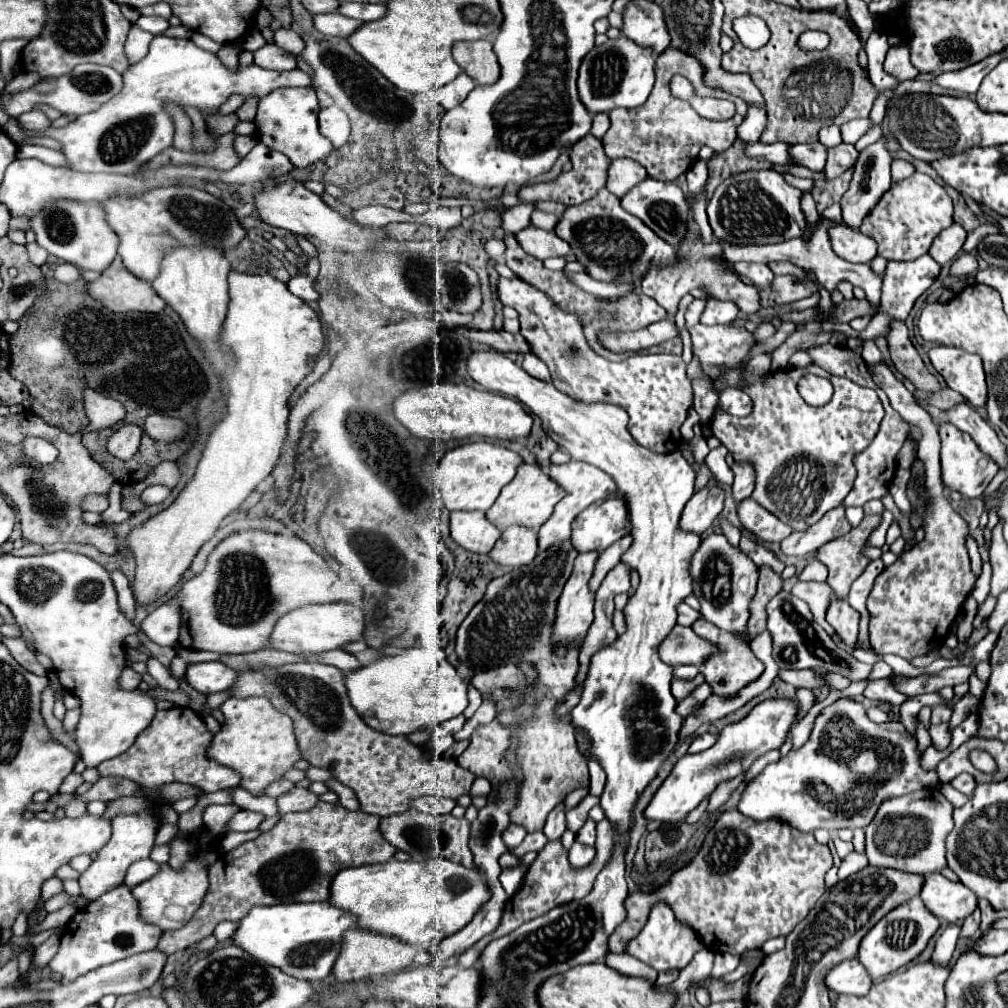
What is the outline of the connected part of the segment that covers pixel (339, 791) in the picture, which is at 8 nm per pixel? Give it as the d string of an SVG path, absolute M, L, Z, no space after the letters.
M324 781L324 785L338 795L338 801L340 801L342 807L346 807L348 811L358 809L358 799L356 799L354 791L350 791L348 787L342 787L342 783L338 783L338 781Z

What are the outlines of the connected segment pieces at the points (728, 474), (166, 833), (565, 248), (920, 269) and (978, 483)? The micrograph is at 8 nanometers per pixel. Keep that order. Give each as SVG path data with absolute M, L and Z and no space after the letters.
M718 447L718 449L712 449L708 455L706 455L706 459L704 459L704 463L706 463L706 467L712 471L712 475L718 479L718 481L722 481L722 483L732 483L732 471L728 469L728 465L726 465L726 449L724 447Z
M163 823L158 829L155 844L165 845L167 844L179 831L176 824Z
M526 227L518 231L516 239L528 255L542 261L548 257L566 257L570 253L570 245L564 239L560 239L552 231L544 231L538 227Z
M922 255L918 259L912 261L888 261L884 277L882 277L882 301L880 301L880 309L874 315L872 323L858 335L862 341L868 339L876 339L876 337L886 337L890 331L890 325L894 321L906 321L914 301L934 283L934 279L940 273L940 265L930 259L930 255Z
M942 423L938 427L938 431L940 431L940 437L942 437L940 459L942 459L942 481L944 481L944 485L950 487L952 491L962 493L964 497L970 497L970 499L980 497L984 493L984 489L988 487L988 483L998 473L996 461L990 455L982 453L980 447L974 443L974 439L968 433L956 429L954 425Z

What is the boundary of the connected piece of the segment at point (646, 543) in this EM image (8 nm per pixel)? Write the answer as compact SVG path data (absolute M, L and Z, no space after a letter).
M476 349L468 359L468 371L470 377L480 383L484 389L514 397L520 403L524 403L534 415L538 415L544 423L544 431L560 445L564 447L572 459L590 463L594 467L600 467L606 471L618 485L618 489L624 493L630 509L632 519L632 537L634 545L630 551L626 551L626 557L622 557L624 563L634 567L640 575L640 587L634 597L630 597L628 605L624 607L626 625L628 631L620 635L614 645L606 645L592 657L592 665L588 671L586 687L582 693L582 699L578 707L572 711L572 727L582 729L590 737L590 757L596 759L602 769L608 775L606 789L602 793L600 807L604 809L606 817L614 821L620 829L626 829L630 807L634 805L634 799L638 797L638 791L642 793L644 787L656 777L658 767L666 761L666 757L674 751L678 741L678 731L682 727L682 717L676 715L676 699L670 693L670 681L674 667L668 663L662 663L658 655L660 643L666 639L666 635L676 625L676 607L692 593L692 575L690 575L690 561L696 549L700 547L700 537L680 531L678 519L682 513L682 507L694 493L694 471L688 465L688 461L682 457L680 451L674 453L654 453L642 445L638 445L632 435L628 433L628 413L620 405L610 403L582 403L562 391L558 391L552 383L544 383L536 377L530 377L522 367L518 367L514 361L510 361L504 353L490 351L490 349Z

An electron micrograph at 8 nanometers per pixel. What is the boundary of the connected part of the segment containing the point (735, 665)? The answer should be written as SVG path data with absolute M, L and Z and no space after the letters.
M698 619L698 623L692 625L694 633L710 643L714 643L720 653L716 657L708 657L702 665L700 665L700 673L704 675L706 683L712 687L712 693L714 695L720 695L720 697L734 697L738 695L740 689L744 689L748 683L756 681L762 673L764 673L764 663L760 659L756 659L756 655L752 653L750 645L748 643L742 643L740 639L734 639L734 635L726 635L726 631L714 627L710 621L706 619Z

